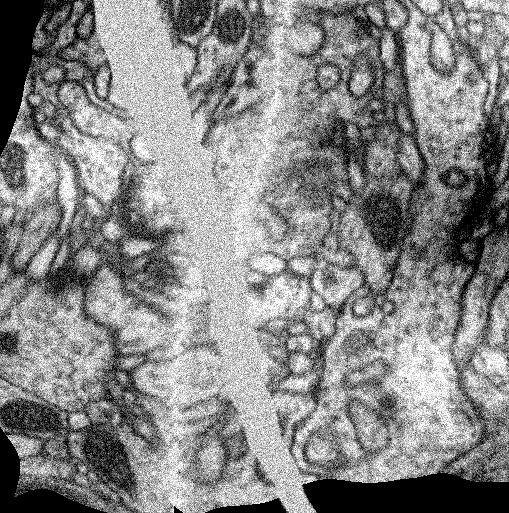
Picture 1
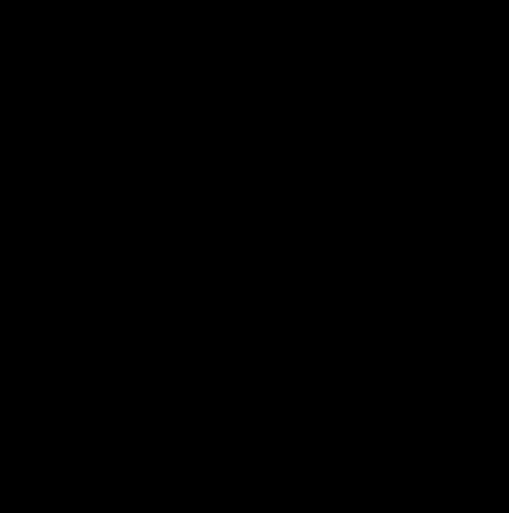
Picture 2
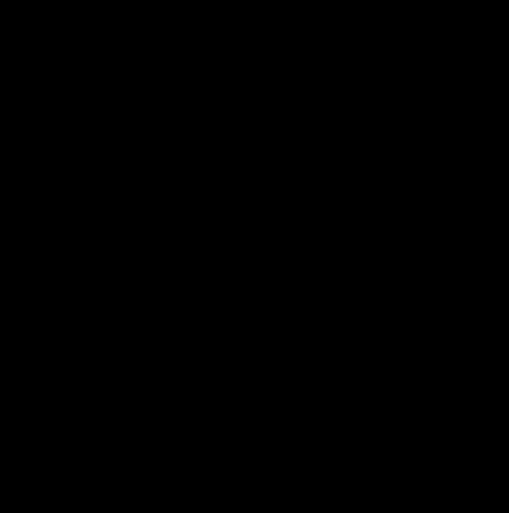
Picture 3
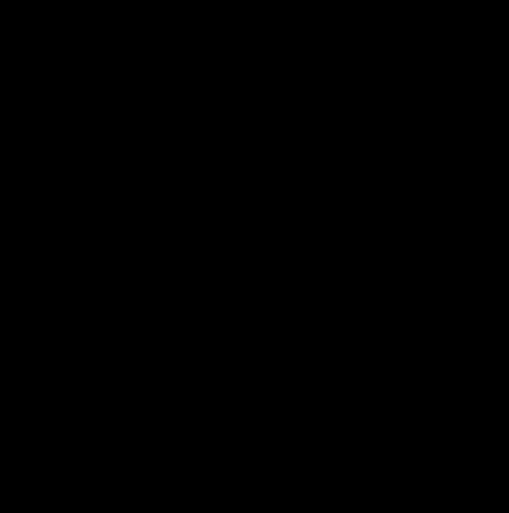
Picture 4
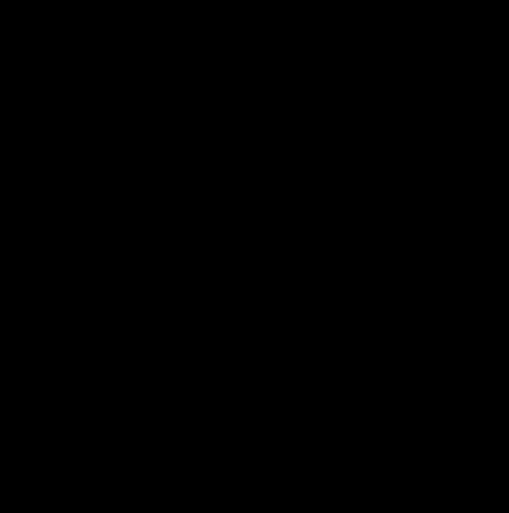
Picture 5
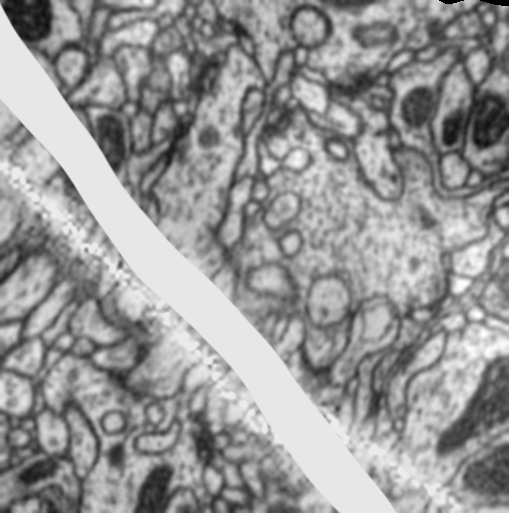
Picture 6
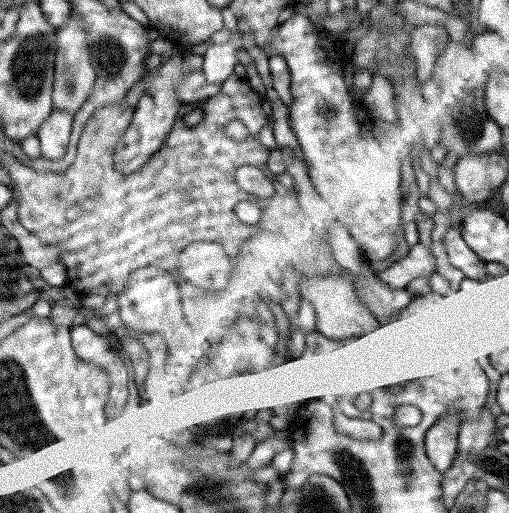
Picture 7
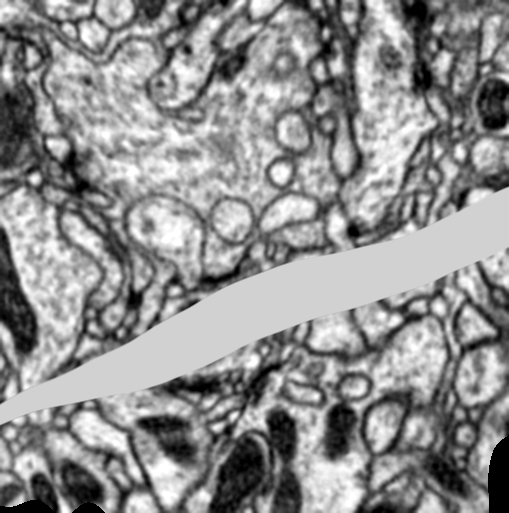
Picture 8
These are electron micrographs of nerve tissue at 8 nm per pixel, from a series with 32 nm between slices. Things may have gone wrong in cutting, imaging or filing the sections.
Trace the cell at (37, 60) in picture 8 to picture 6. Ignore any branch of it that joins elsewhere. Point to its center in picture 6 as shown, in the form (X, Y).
(502, 215)

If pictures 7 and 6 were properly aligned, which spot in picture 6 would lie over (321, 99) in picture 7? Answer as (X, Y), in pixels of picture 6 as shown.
(213, 127)

